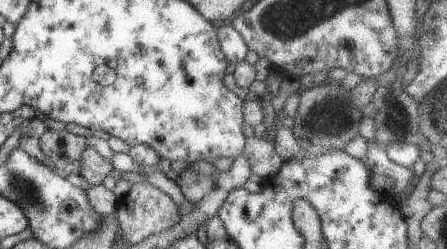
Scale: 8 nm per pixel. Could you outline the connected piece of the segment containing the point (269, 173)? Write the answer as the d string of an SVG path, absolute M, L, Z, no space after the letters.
M257 136L246 138L243 156L249 160L252 173L265 180L271 179L284 162L271 143Z

